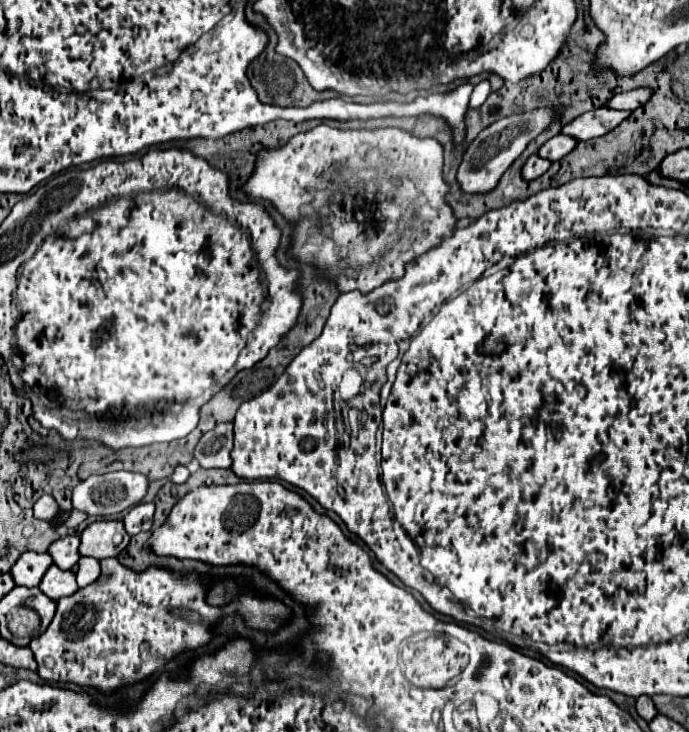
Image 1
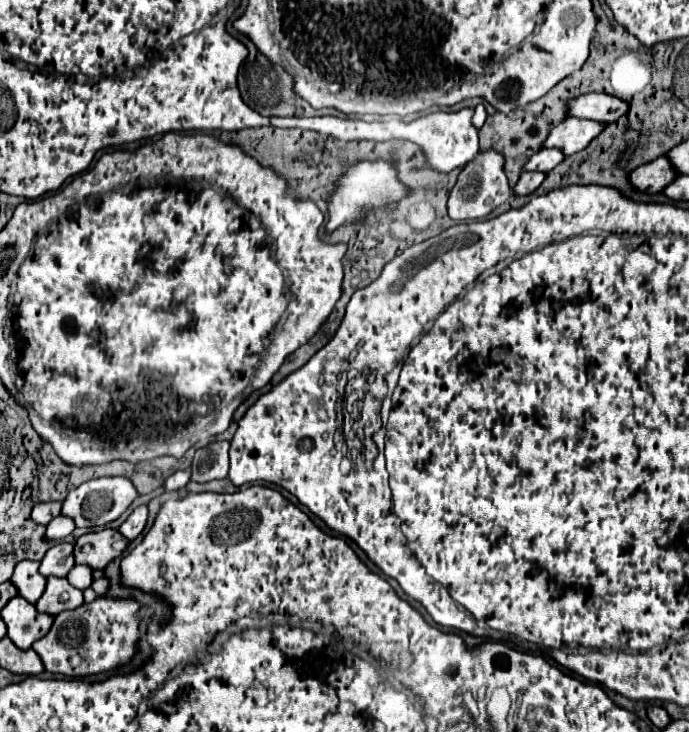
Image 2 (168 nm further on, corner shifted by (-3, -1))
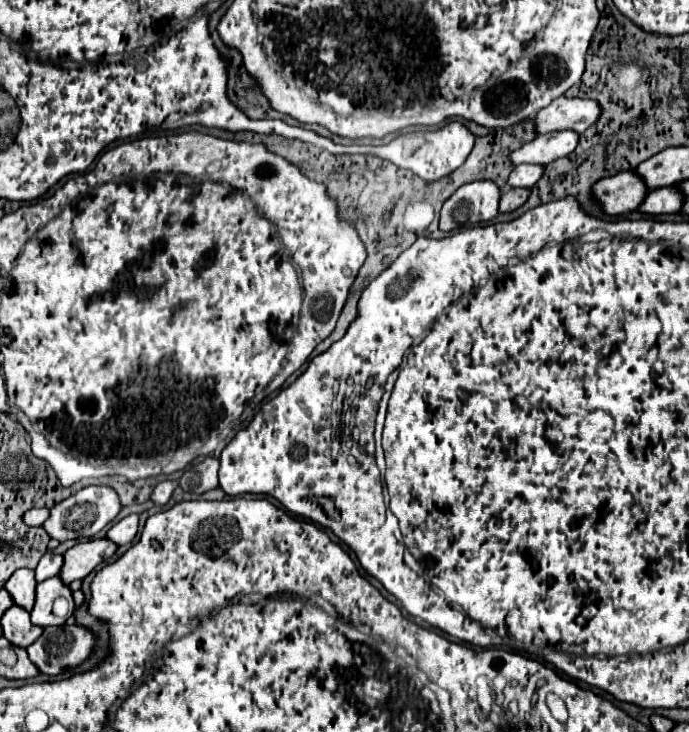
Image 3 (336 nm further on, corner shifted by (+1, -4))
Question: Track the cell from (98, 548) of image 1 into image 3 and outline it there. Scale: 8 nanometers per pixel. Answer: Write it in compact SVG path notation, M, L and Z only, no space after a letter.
M106 537L102 539L90 539L76 543L64 553L64 567L60 571L60 579L70 585L76 579L84 579L90 575L102 561L110 559L116 553L118 545L108 541Z

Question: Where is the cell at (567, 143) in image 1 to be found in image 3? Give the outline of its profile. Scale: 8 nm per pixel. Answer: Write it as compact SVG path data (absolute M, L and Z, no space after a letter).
M518 165L510 173L510 187L534 187L544 173L544 165Z

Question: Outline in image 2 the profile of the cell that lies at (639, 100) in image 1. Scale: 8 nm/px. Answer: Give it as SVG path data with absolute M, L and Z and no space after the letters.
M598 92L580 94L566 102L566 116L596 120L602 124L616 122L620 116L624 116L626 110L628 110L628 104L624 100L618 100L616 96L610 96L610 94L598 94Z

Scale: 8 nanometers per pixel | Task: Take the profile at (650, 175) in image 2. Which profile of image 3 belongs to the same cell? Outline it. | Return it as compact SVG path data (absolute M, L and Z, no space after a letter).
M624 171L600 179L592 191L608 215L624 215L636 211L644 203L642 199L648 195L648 187L644 181L640 181L636 171Z

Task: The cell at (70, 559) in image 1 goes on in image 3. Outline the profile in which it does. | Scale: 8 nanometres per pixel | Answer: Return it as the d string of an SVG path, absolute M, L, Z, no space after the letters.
M48 551L48 553L40 559L40 563L38 563L38 567L36 567L36 581L40 583L40 581L46 581L46 579L50 579L50 577L60 575L62 565L64 565L64 557L58 555L58 553Z

